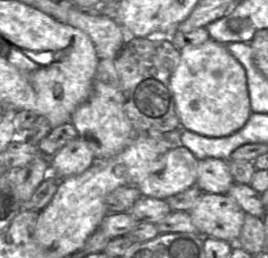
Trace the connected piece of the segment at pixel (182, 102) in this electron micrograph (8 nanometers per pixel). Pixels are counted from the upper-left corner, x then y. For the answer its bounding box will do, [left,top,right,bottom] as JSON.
[170,38,252,137]

